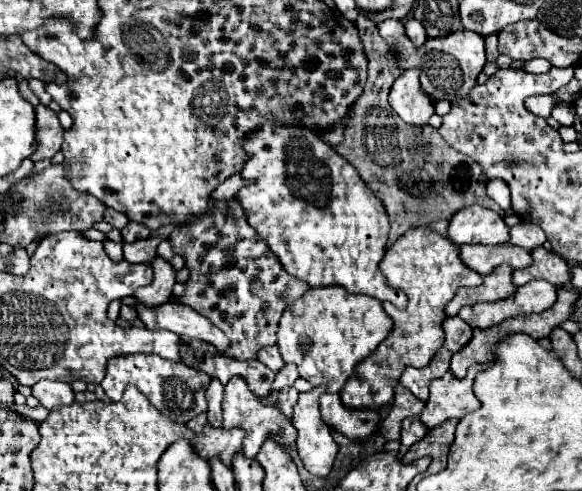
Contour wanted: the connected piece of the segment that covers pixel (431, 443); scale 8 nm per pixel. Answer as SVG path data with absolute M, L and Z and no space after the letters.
M451 419L435 429L429 429L427 437L423 437L415 445L411 445L411 449L403 455L401 463L413 463L415 459L427 455L427 457L431 457L431 465L427 467L425 473L439 473L447 465L447 453L455 439L455 425L457 425L457 421Z

